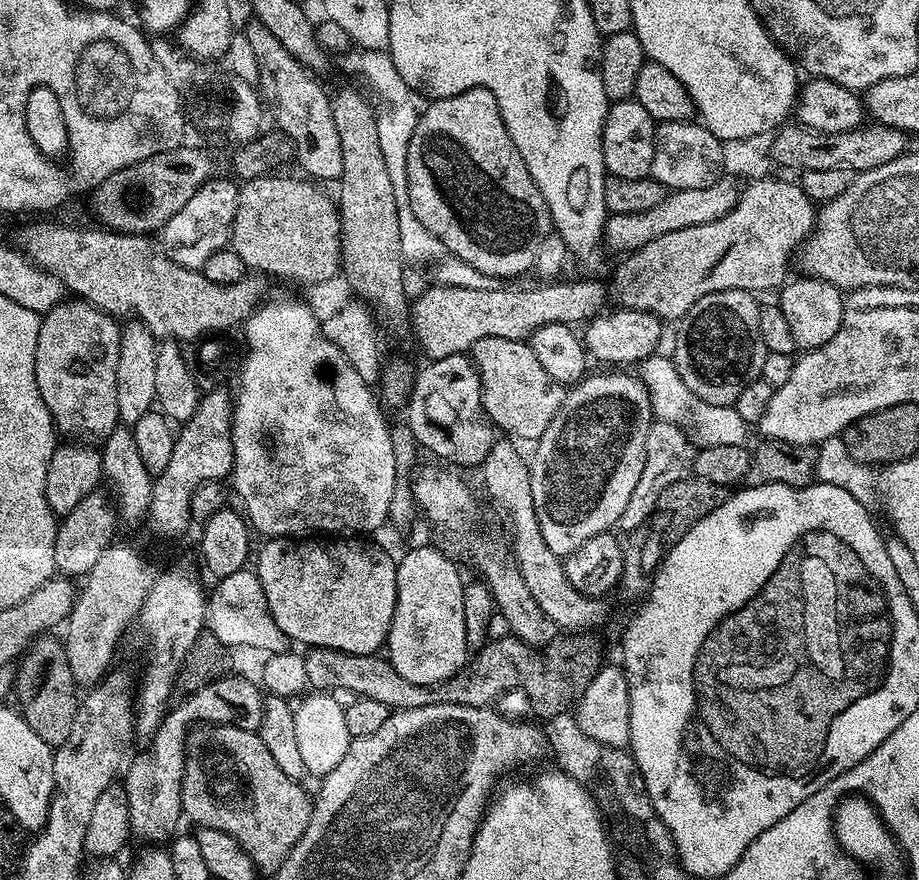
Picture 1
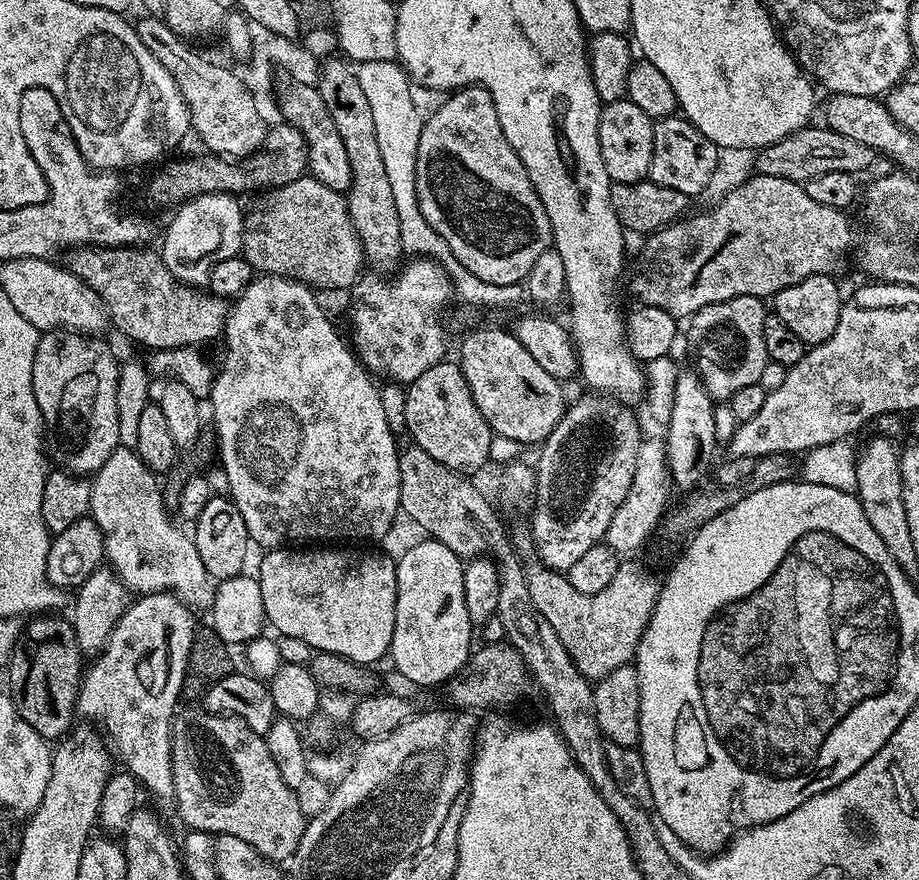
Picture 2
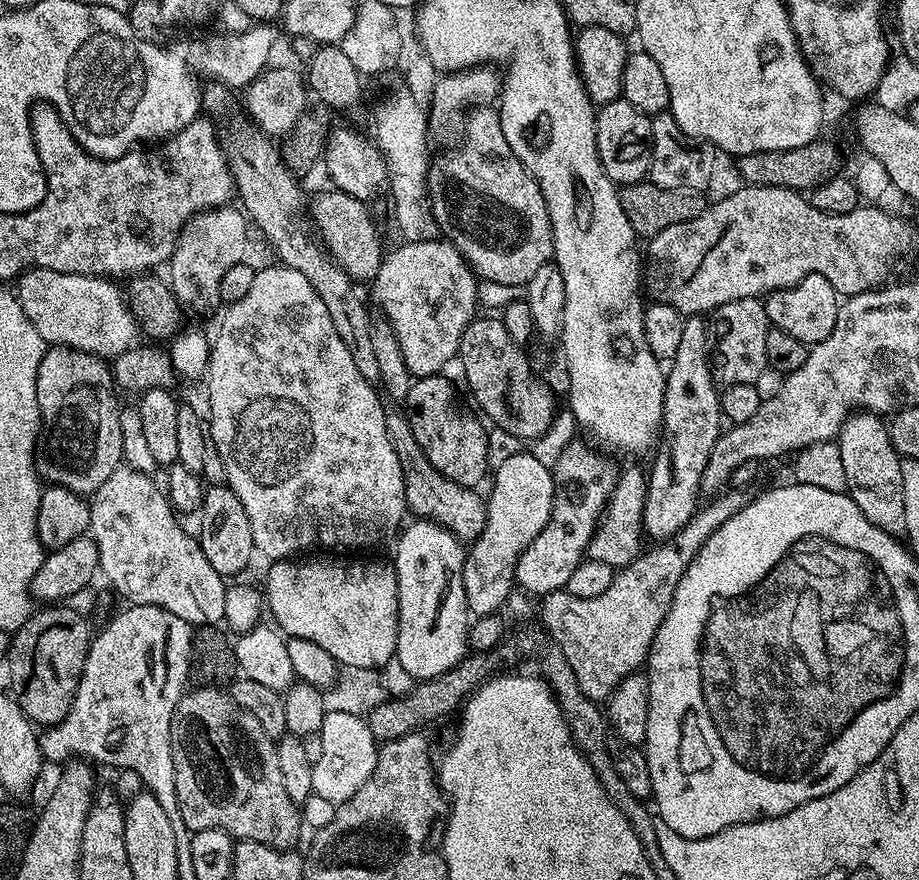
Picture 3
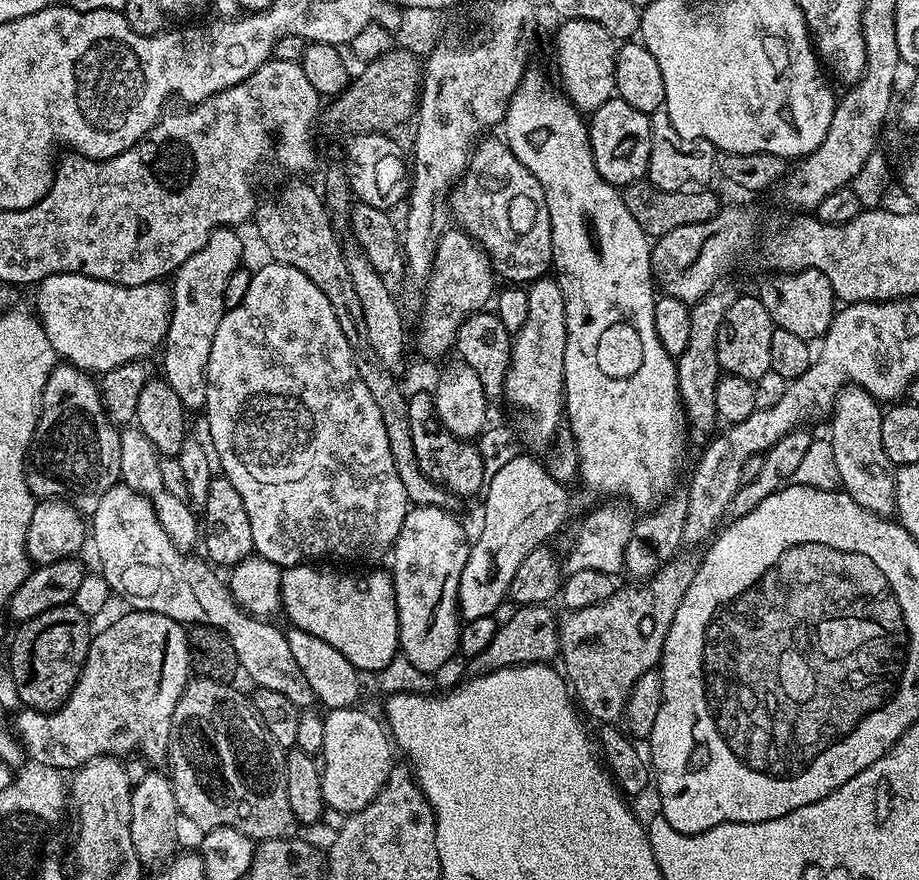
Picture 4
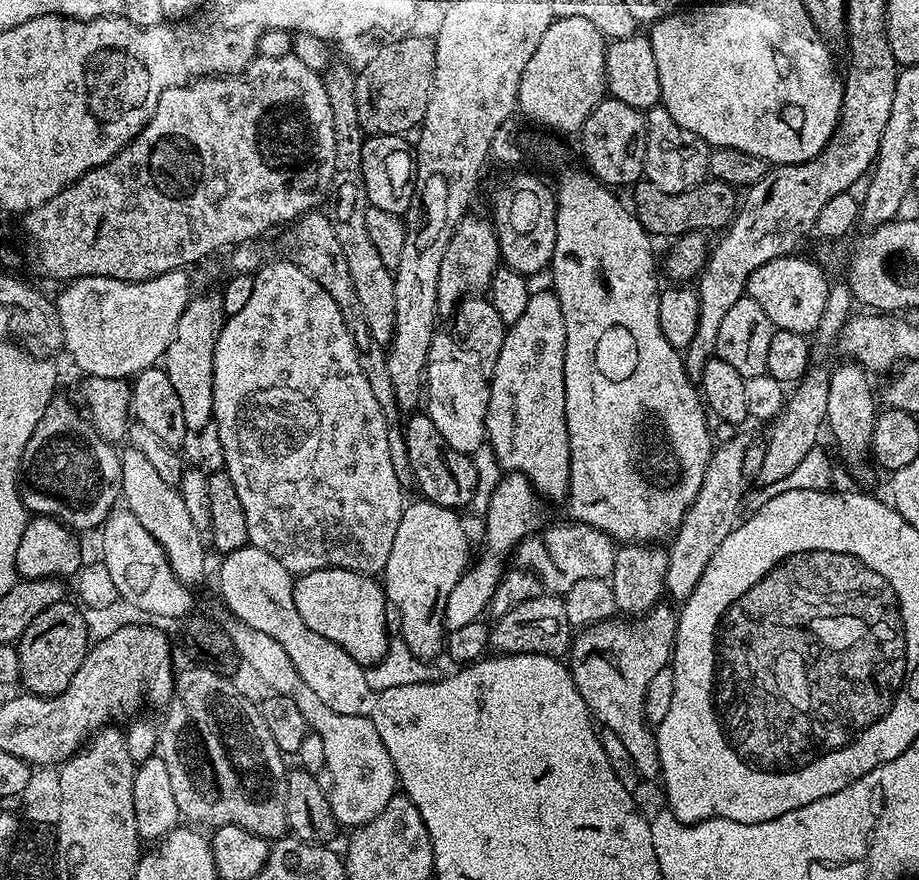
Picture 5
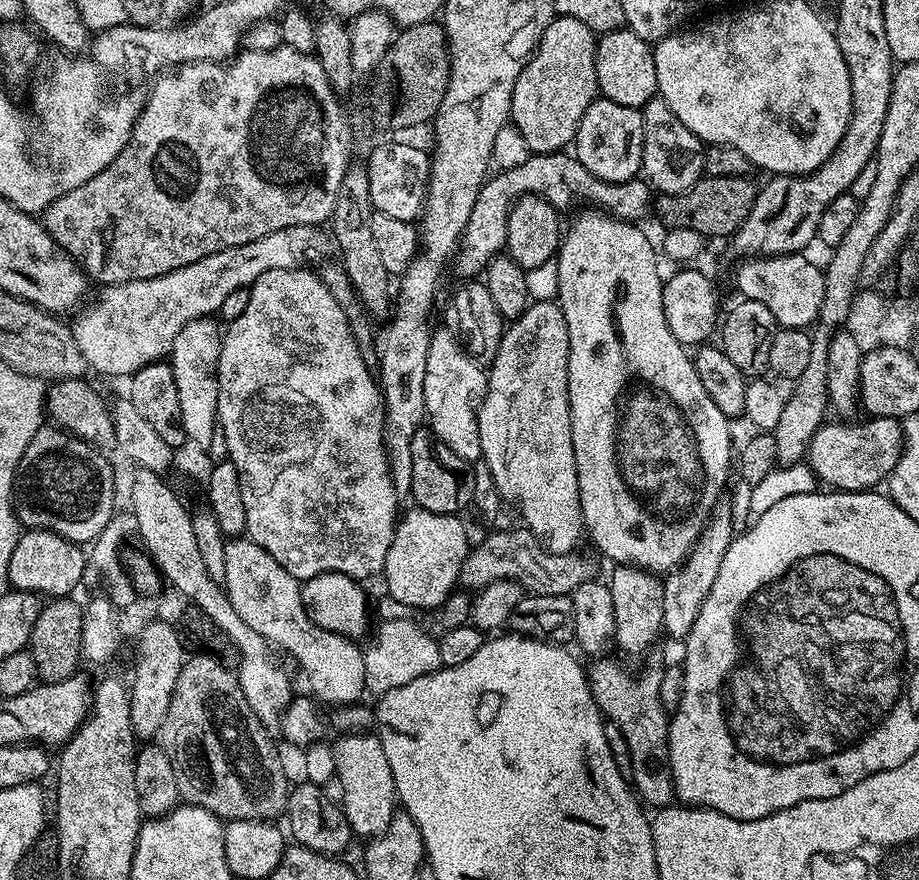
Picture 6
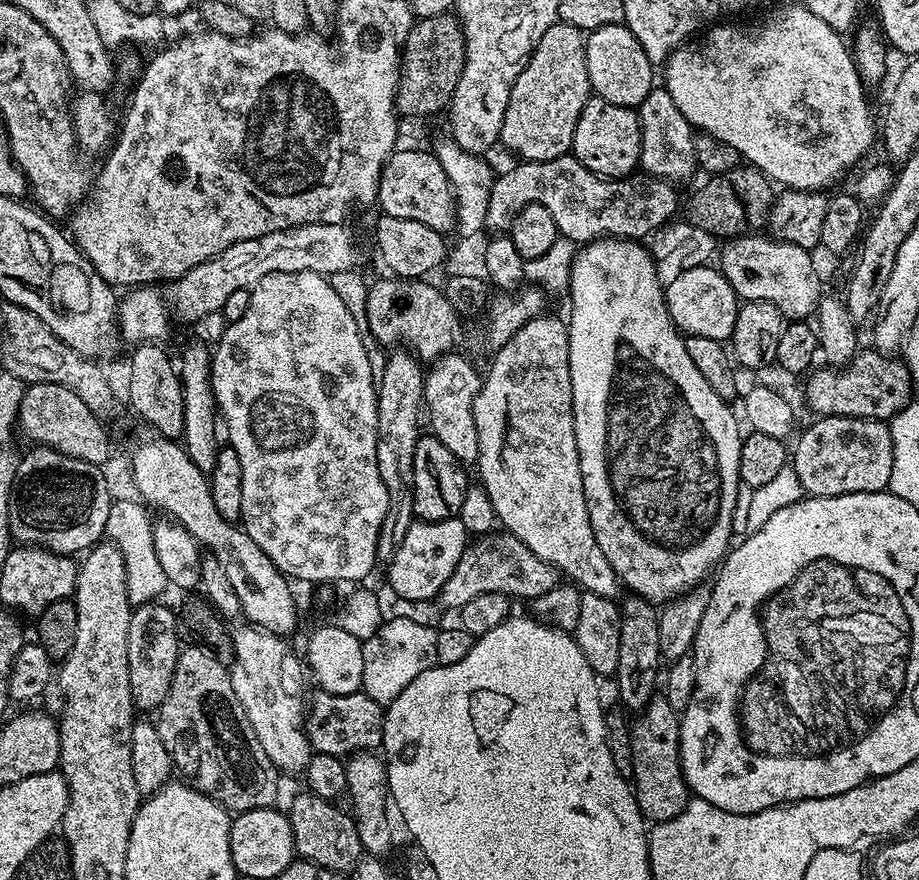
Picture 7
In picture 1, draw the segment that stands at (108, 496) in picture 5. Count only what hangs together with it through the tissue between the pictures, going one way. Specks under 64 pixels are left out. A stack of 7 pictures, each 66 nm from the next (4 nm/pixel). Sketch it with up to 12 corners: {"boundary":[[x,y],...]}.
{"boundary":[[80,298],[43,313],[34,374],[61,433],[118,426],[121,329]]}

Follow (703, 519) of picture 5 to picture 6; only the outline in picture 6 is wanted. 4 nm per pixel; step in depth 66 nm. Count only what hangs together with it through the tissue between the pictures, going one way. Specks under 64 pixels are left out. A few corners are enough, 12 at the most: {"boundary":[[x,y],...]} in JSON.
{"boundary":[[717,503],[687,560],[663,577],[662,632],[683,642],[734,539]]}

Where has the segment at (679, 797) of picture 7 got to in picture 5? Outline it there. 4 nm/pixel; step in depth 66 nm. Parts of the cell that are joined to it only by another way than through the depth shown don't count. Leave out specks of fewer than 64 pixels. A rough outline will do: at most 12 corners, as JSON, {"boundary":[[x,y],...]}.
{"boundary":[[677,609],[599,620],[572,637],[570,671],[641,781],[660,759],[646,686],[669,667]]}

